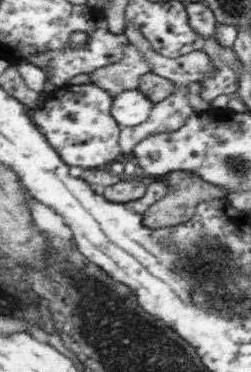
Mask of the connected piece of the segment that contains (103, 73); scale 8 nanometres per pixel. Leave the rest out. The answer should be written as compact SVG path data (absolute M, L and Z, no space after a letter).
M128 41L124 57L116 63L107 65L90 72L90 83L105 89L112 97L120 95L122 91L137 89L140 77L150 73L152 66L144 58L140 49Z

